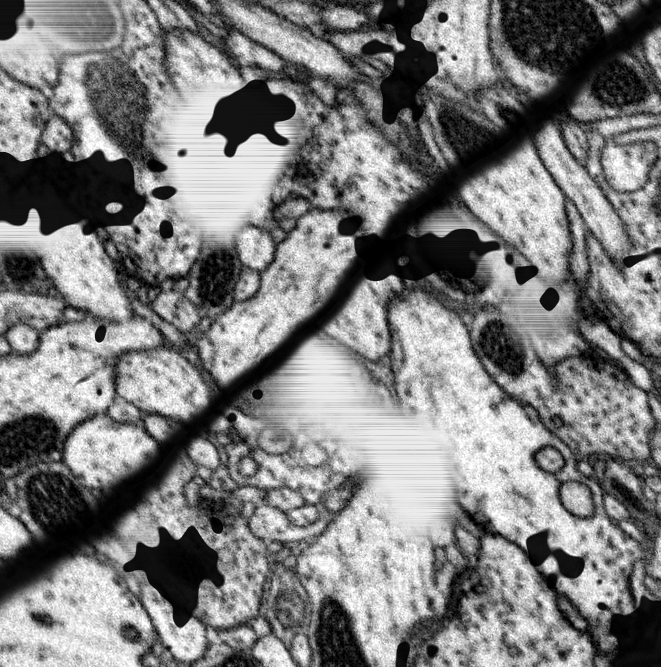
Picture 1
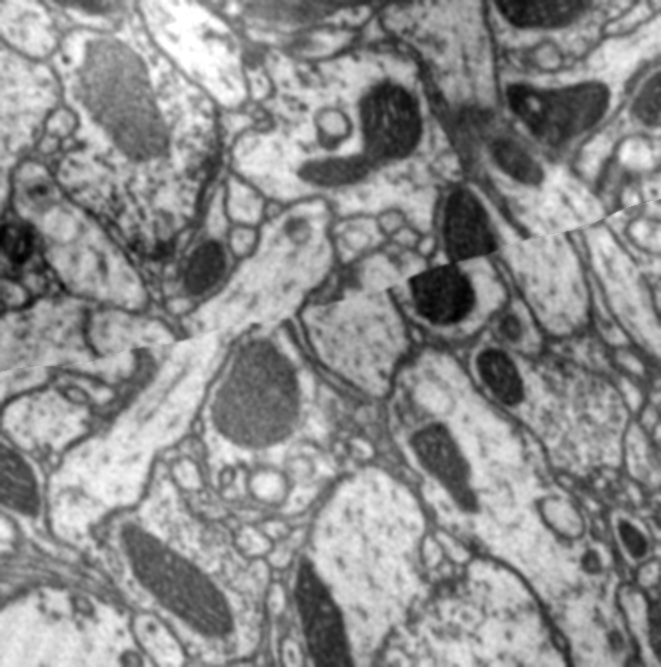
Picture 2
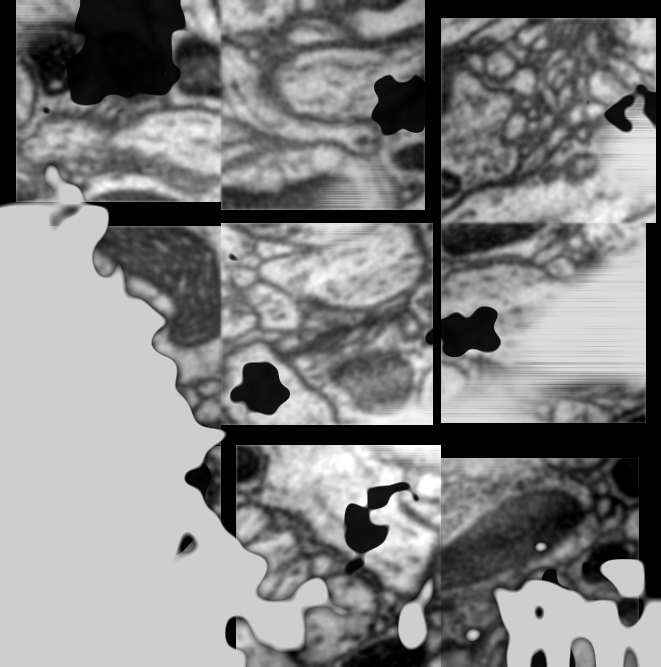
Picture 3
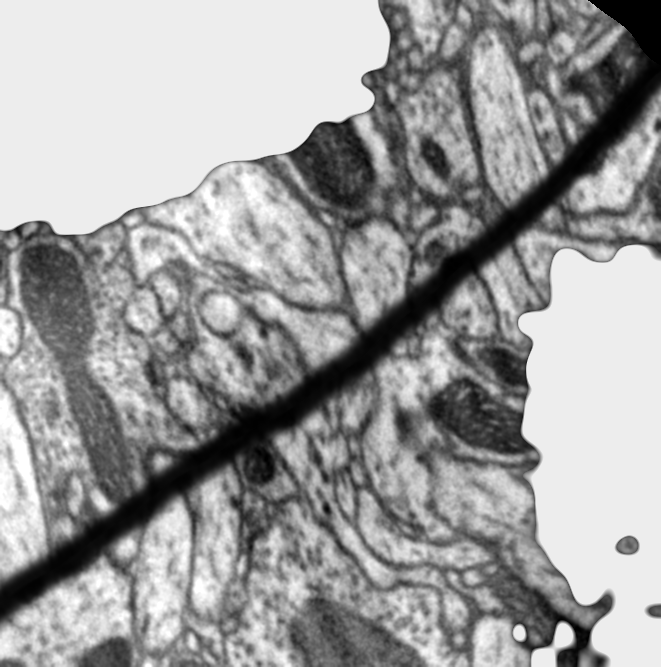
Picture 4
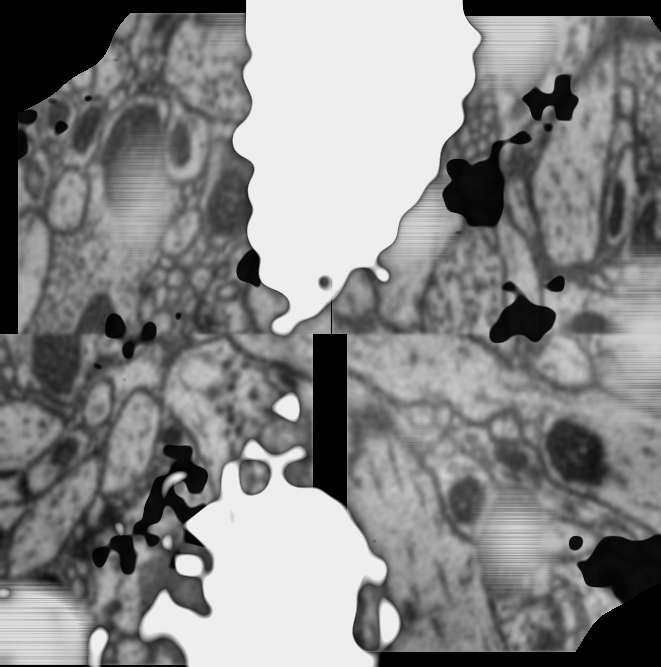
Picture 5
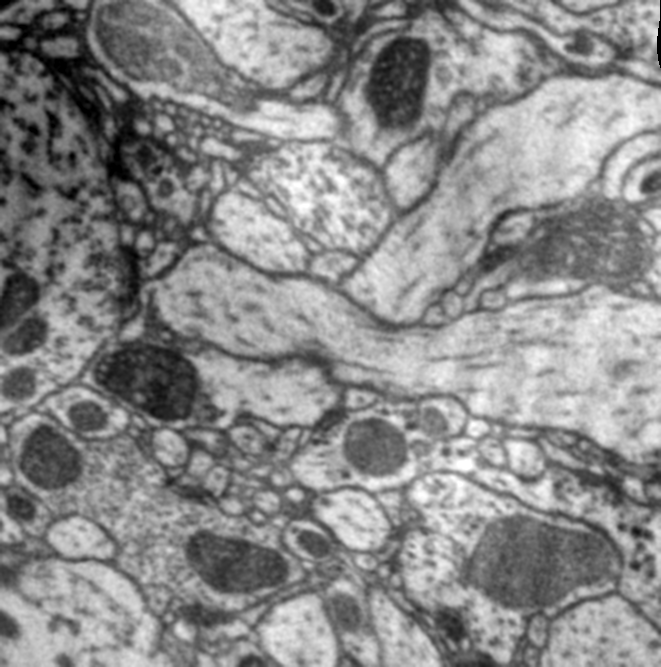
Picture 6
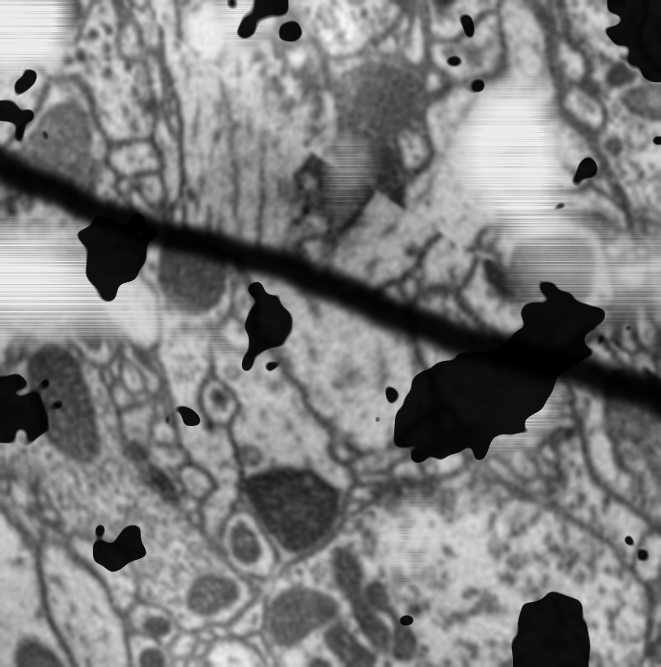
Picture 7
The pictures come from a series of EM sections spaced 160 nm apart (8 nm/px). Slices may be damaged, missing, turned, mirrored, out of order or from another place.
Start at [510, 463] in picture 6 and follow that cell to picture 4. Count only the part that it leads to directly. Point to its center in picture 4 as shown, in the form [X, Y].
[382, 535]

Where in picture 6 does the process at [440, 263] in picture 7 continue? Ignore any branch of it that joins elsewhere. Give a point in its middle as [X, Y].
[409, 175]

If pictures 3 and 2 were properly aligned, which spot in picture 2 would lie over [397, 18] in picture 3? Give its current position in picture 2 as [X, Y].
[636, 320]

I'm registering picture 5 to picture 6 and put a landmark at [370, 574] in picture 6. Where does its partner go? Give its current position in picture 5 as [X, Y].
[89, 474]

